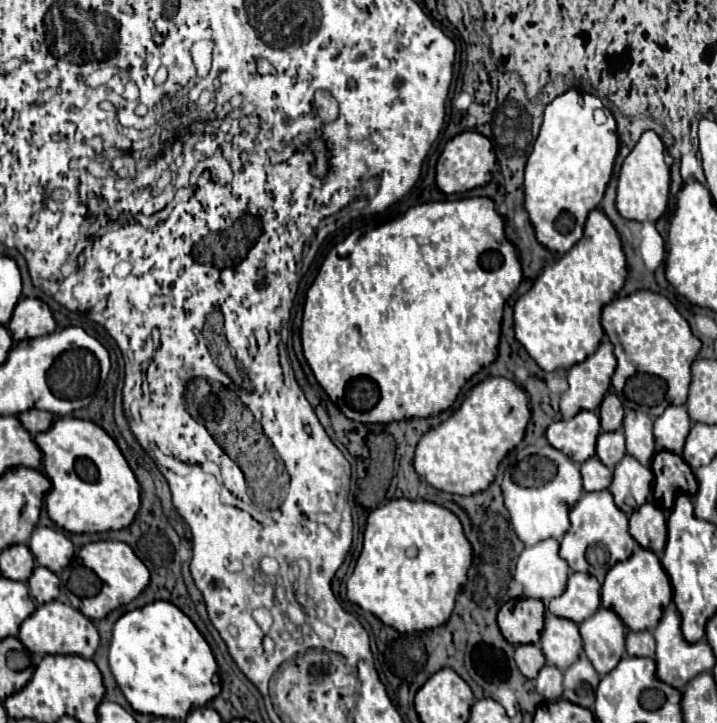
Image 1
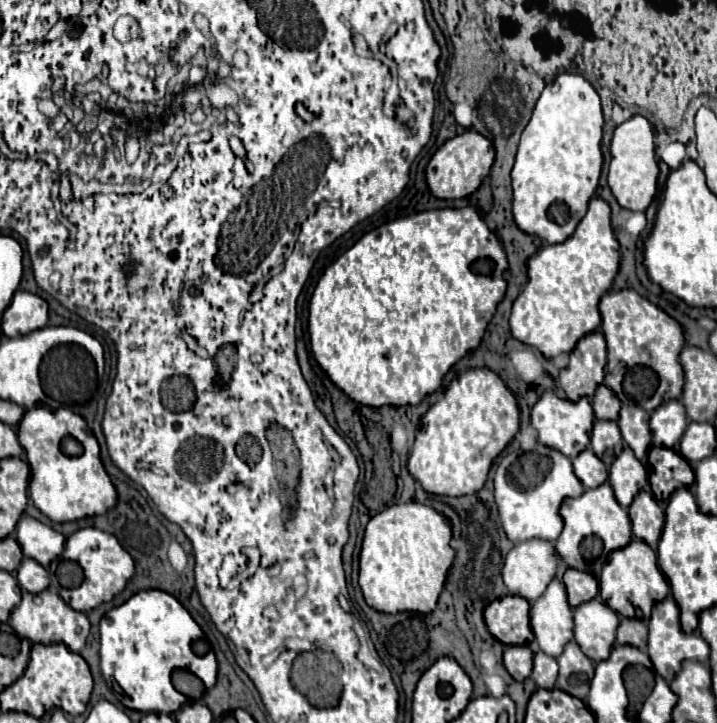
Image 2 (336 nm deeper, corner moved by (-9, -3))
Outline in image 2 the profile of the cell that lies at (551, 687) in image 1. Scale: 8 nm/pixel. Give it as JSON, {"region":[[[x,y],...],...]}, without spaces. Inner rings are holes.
{"region":[[[536,650],[536,652],[534,652],[534,668],[532,668],[530,678],[532,678],[540,688],[546,688],[546,690],[554,688],[556,678],[558,678],[556,658],[546,656],[542,650]]]}

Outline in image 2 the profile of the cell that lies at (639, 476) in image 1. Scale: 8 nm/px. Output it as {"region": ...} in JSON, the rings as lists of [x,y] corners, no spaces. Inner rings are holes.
{"region":[[[624,446],[622,454],[610,466],[608,480],[614,488],[618,502],[624,508],[628,508],[634,496],[648,484],[648,472],[642,466],[642,462],[634,456],[634,452],[630,452],[630,448]]]}

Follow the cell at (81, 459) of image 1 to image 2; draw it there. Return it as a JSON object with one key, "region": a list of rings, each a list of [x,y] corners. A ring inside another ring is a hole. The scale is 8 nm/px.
{"region":[[[42,404],[24,412],[18,424],[18,440],[30,464],[28,496],[36,508],[54,522],[72,522],[86,516],[104,514],[116,504],[116,490],[100,462],[100,446],[86,420],[68,408],[46,408]],[[70,436],[80,444],[80,452],[66,452],[62,440]]]}

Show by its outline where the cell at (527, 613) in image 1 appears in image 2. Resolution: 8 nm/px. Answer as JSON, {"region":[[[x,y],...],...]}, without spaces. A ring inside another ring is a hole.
{"region":[[[504,596],[484,608],[484,620],[490,634],[502,644],[526,646],[534,634],[530,628],[530,604],[522,596]]]}

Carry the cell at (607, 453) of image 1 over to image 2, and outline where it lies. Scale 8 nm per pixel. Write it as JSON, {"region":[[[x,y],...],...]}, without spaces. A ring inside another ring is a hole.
{"region":[[[596,420],[592,426],[592,434],[590,434],[590,446],[594,454],[606,466],[610,466],[614,458],[622,452],[622,446],[624,446],[618,424],[610,420]]]}

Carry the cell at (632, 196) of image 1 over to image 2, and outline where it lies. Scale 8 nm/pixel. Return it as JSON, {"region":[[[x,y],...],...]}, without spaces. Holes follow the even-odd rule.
{"region":[[[632,116],[630,120],[616,126],[610,142],[610,170],[608,186],[616,196],[618,204],[628,210],[644,212],[658,190],[658,158],[654,152],[654,132],[644,116]]]}

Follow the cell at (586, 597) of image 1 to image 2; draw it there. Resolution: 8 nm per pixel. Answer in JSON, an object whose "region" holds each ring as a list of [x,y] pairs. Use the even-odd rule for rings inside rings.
{"region":[[[568,568],[564,572],[564,586],[568,592],[568,602],[572,608],[592,600],[598,594],[598,582],[588,572],[578,572],[574,568]]]}

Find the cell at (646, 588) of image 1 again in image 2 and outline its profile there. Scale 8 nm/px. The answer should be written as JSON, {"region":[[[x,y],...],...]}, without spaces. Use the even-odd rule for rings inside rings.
{"region":[[[636,538],[626,548],[612,552],[610,560],[606,562],[606,568],[602,568],[602,574],[600,574],[602,600],[610,608],[614,608],[614,612],[628,618],[638,618],[642,622],[650,620],[650,610],[656,604],[658,594],[668,594],[668,592],[670,592],[670,586],[656,564],[656,552],[646,542]]]}

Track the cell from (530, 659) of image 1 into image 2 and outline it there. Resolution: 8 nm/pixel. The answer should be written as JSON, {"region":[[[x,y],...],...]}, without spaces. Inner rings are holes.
{"region":[[[506,646],[504,666],[508,674],[518,682],[526,680],[532,672],[532,656],[534,652],[528,646]]]}

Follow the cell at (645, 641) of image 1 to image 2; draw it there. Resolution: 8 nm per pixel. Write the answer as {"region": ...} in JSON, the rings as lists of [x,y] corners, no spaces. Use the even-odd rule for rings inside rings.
{"region":[[[620,618],[618,632],[616,632],[618,644],[630,644],[630,646],[636,646],[638,650],[644,652],[646,650],[646,636],[648,636],[648,628],[642,620]]]}

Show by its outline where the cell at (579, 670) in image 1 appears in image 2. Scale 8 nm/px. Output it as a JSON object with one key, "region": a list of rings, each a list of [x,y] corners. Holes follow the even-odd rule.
{"region":[[[568,642],[556,660],[560,666],[556,688],[586,702],[590,680],[594,676],[594,662],[582,654],[576,642]]]}

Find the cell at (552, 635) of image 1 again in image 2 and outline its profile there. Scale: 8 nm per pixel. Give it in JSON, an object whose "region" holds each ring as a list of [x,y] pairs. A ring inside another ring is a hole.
{"region":[[[554,578],[546,592],[530,604],[530,628],[536,644],[548,656],[560,656],[564,646],[574,638],[572,606],[566,600],[564,584]]]}

